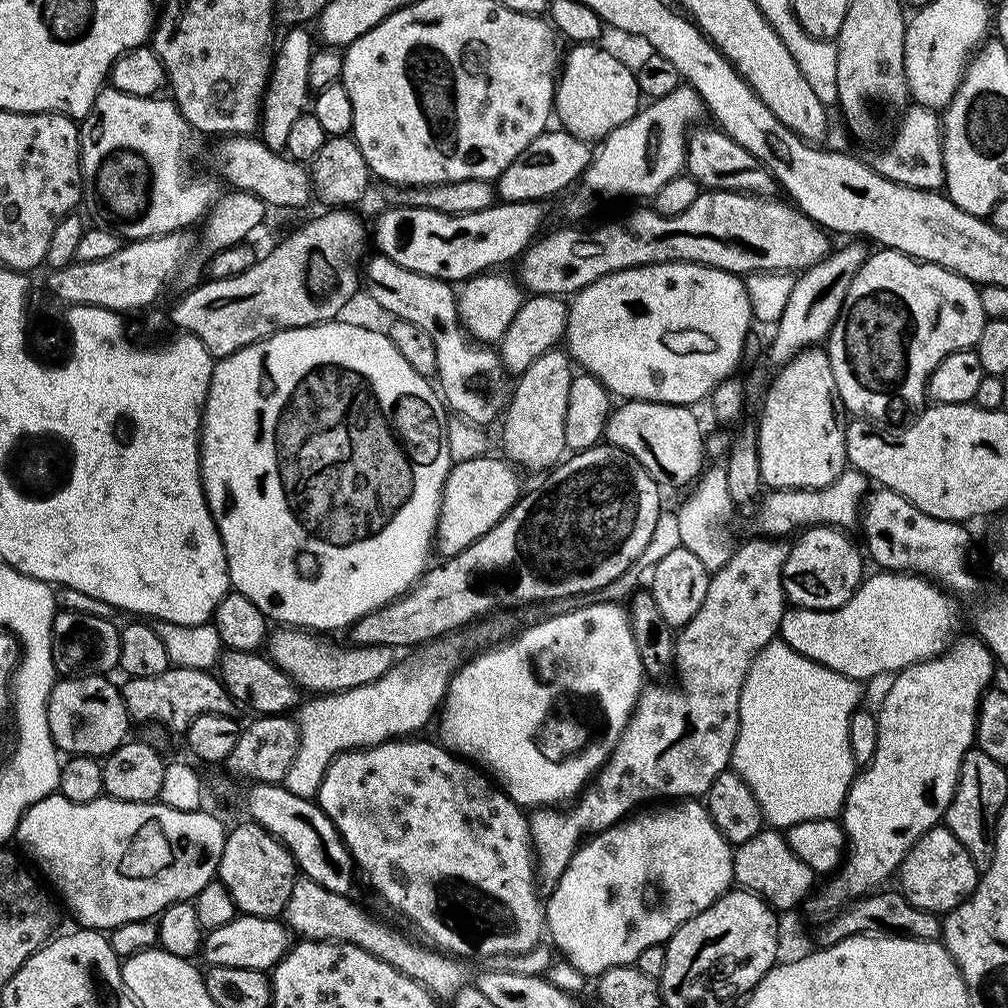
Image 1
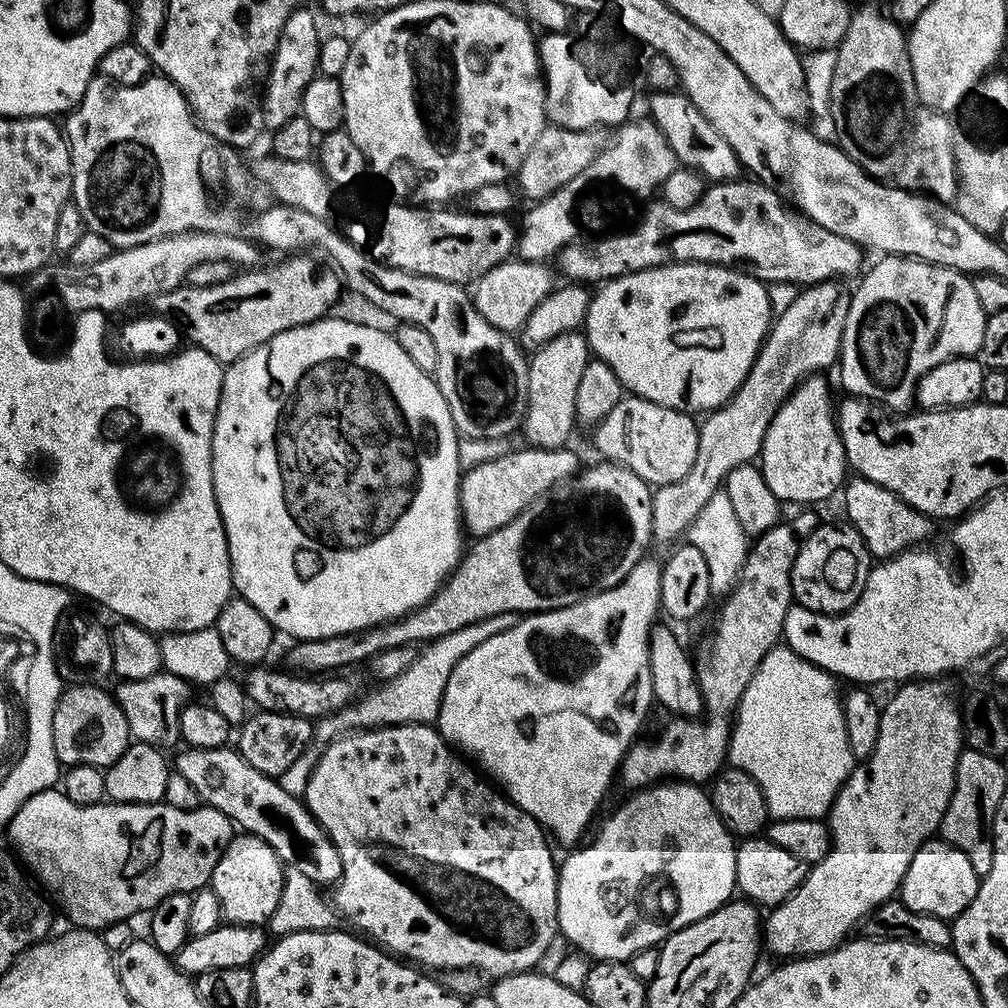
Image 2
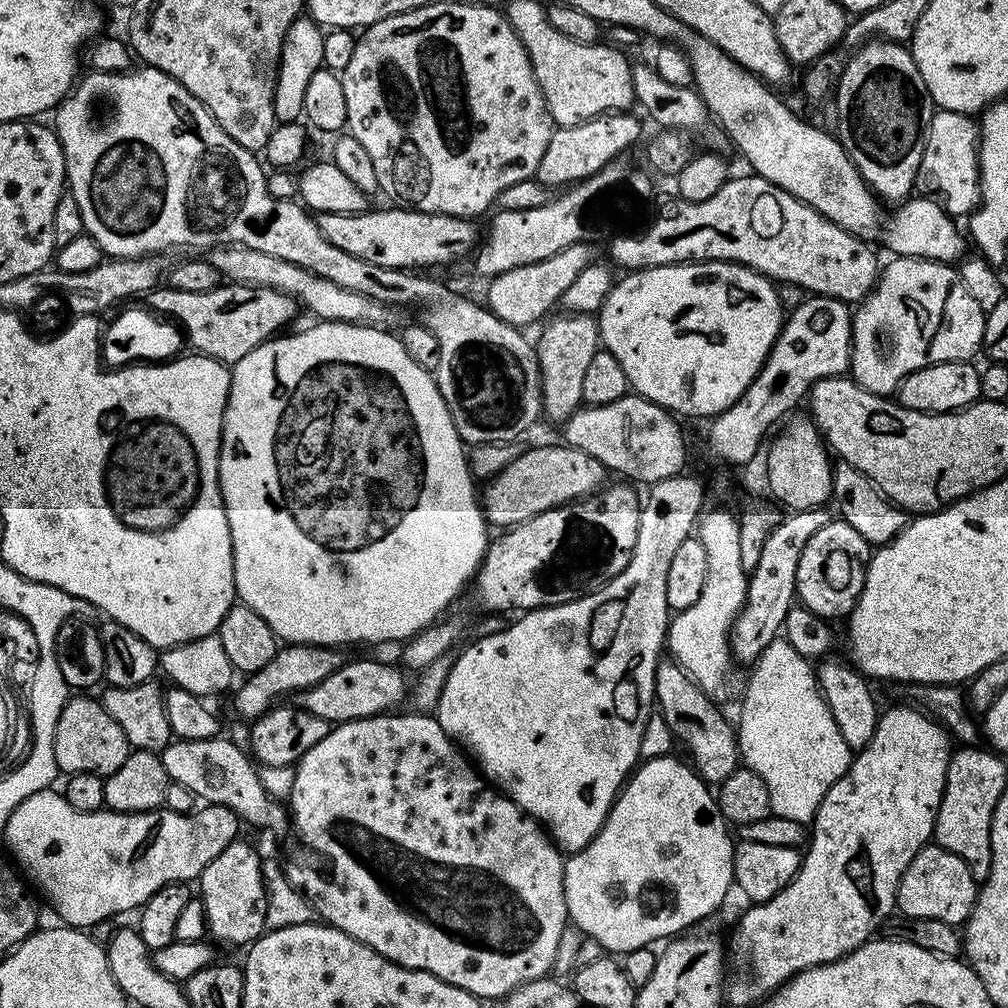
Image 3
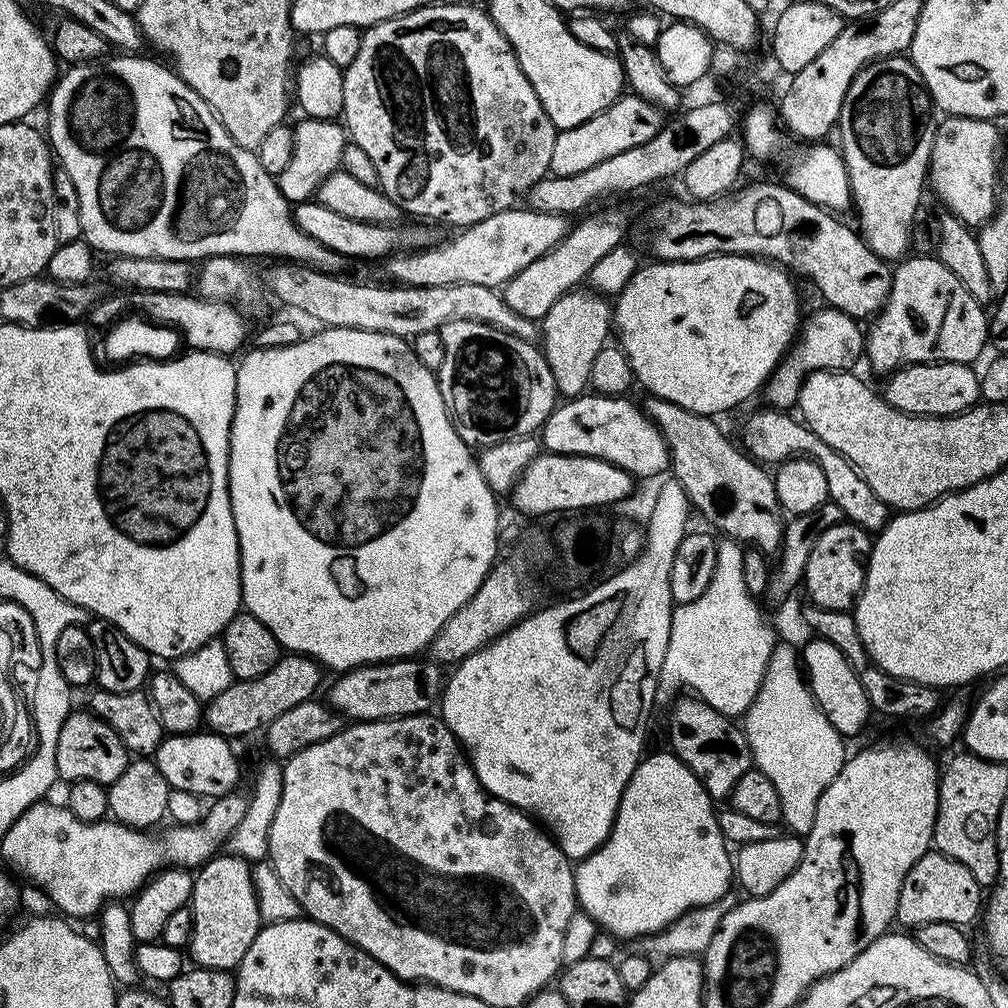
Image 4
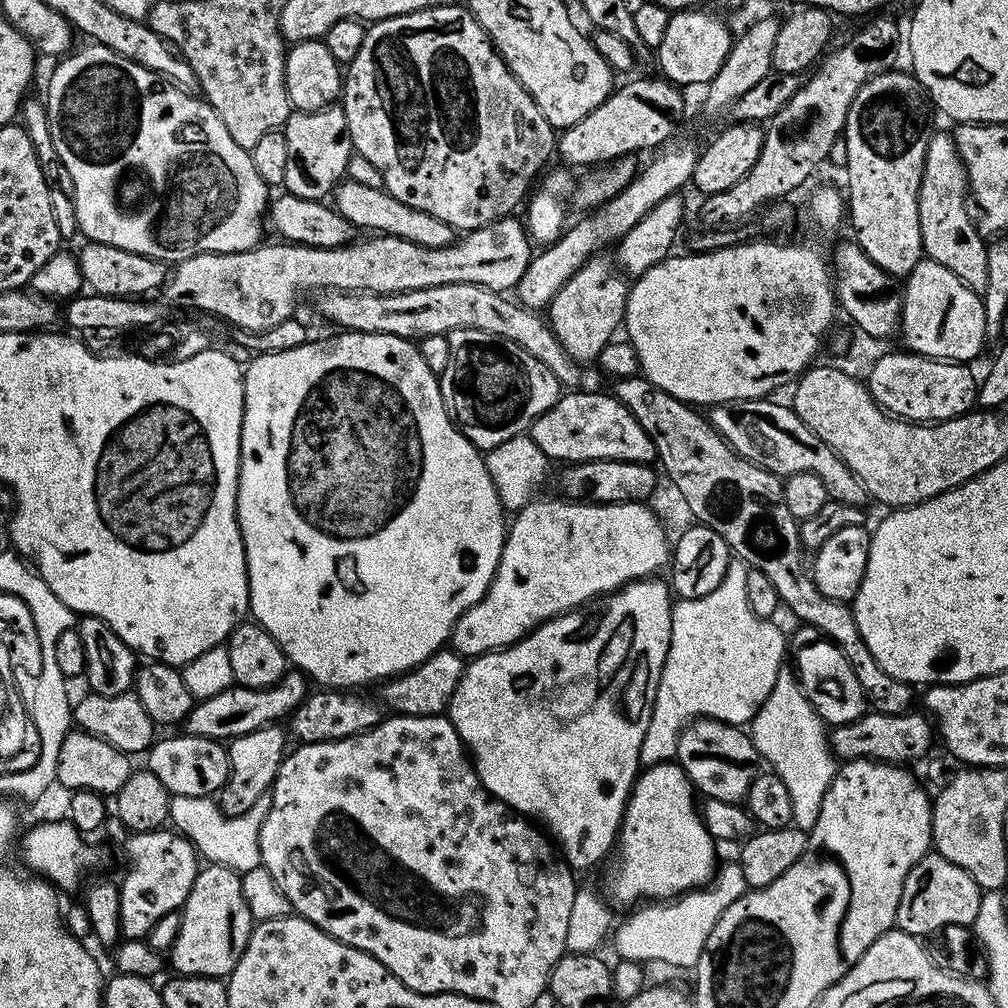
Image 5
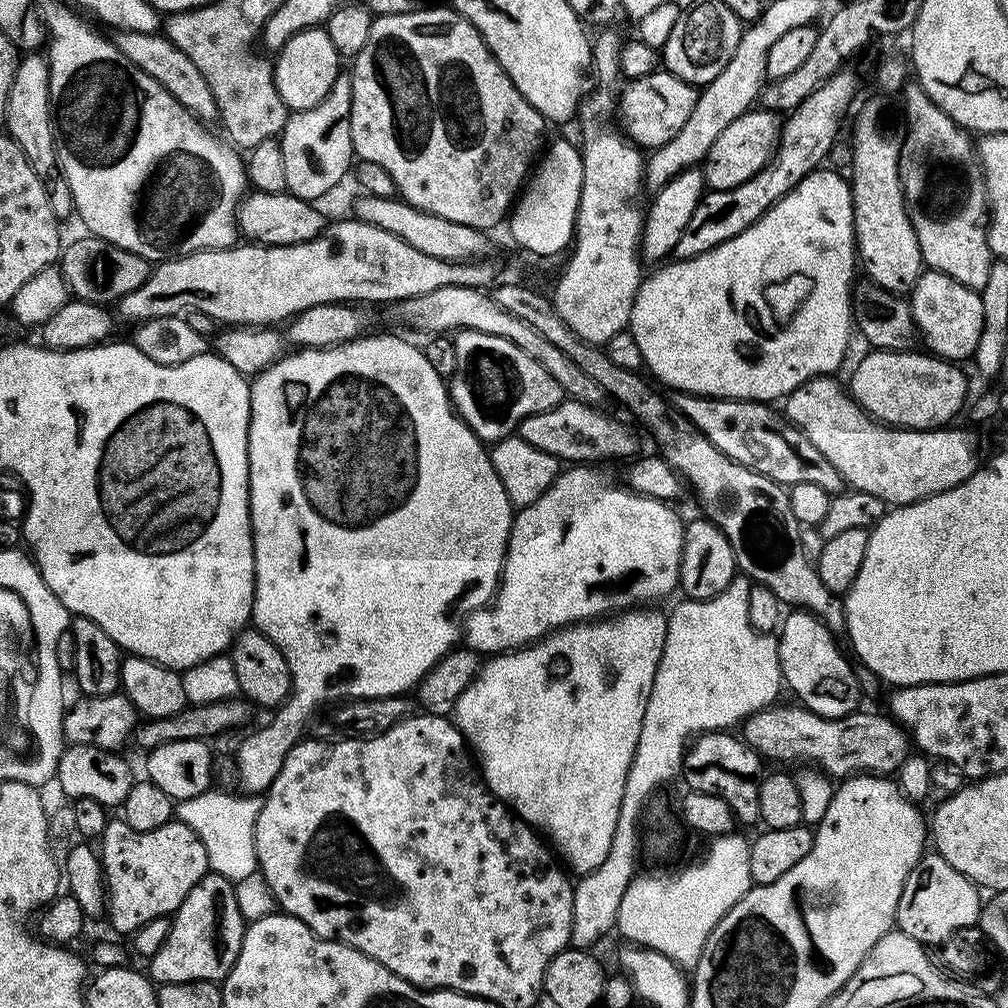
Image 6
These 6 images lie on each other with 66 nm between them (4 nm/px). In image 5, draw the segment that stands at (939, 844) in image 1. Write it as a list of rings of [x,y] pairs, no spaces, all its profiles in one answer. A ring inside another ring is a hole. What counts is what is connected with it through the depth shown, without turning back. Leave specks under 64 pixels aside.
[[[934,850],[923,856],[906,874],[902,886],[902,898],[896,911],[895,927],[917,938],[925,938],[931,932],[943,933],[946,926],[962,924],[970,926],[978,912],[982,889],[962,870]]]

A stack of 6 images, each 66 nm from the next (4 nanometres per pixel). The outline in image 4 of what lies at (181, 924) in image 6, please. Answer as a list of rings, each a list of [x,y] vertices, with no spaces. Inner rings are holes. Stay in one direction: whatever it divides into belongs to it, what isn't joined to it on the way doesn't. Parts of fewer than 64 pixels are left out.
[[[217,854],[203,864],[192,881],[192,943],[190,953],[202,968],[235,970],[250,942],[260,933],[262,921],[252,881],[253,865],[240,856]]]

